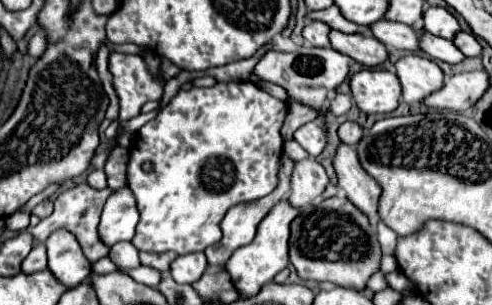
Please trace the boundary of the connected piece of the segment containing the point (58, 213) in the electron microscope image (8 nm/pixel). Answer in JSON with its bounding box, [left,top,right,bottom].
[25,183,111,263]

